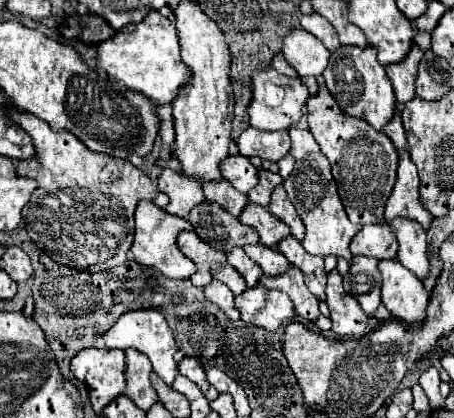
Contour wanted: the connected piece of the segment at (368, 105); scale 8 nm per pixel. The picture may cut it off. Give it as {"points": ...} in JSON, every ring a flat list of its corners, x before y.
{"points":[[340,46,336,52,330,54,324,78,330,94,346,114,368,120,368,124,376,130,382,130,382,126,392,118,396,98,384,66,376,60,374,46,364,46,364,50,360,50,360,46]]}

